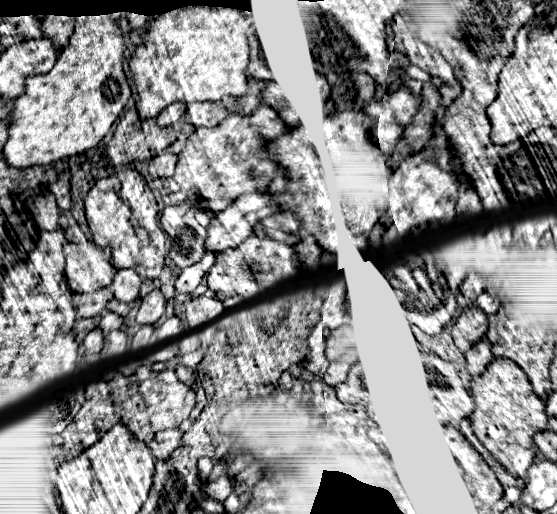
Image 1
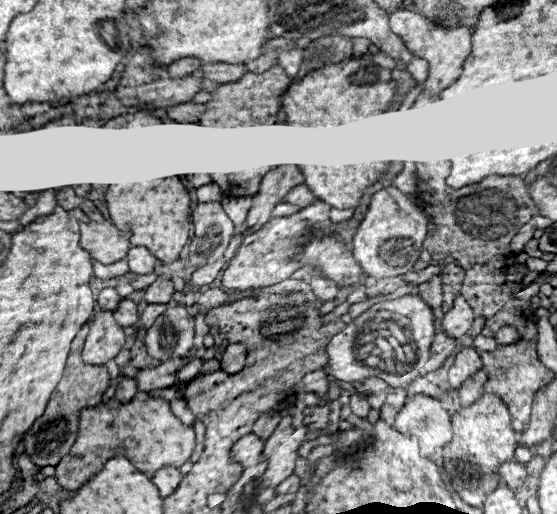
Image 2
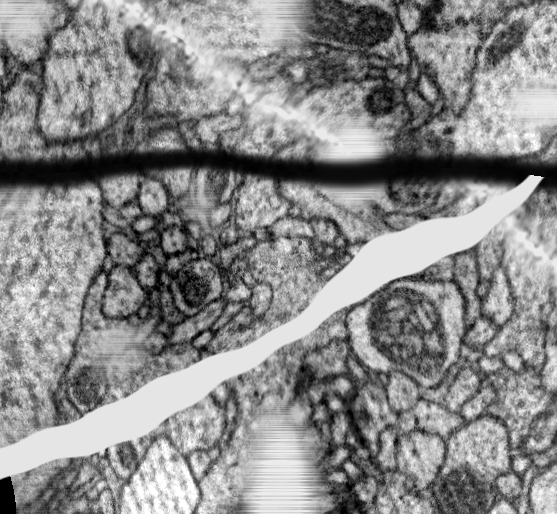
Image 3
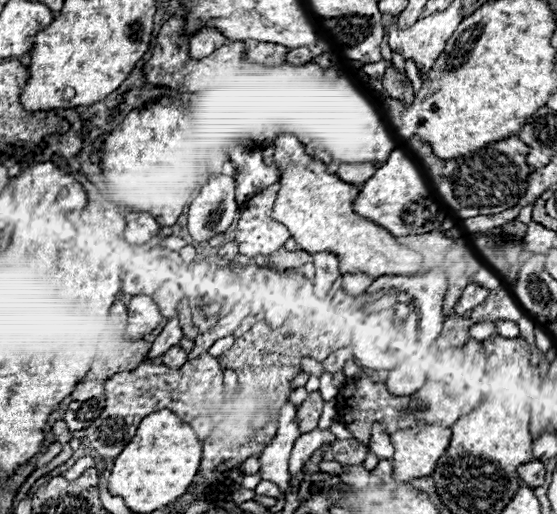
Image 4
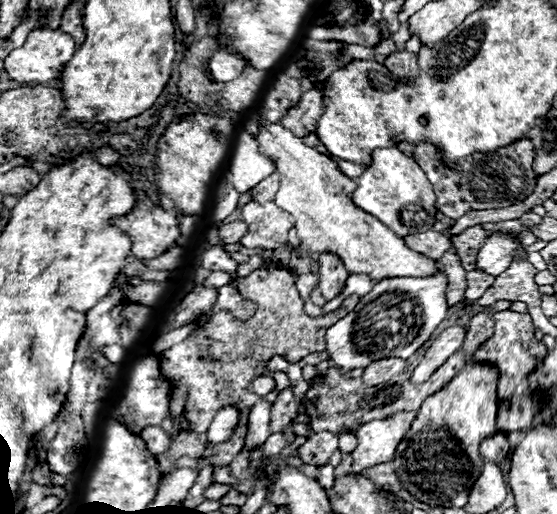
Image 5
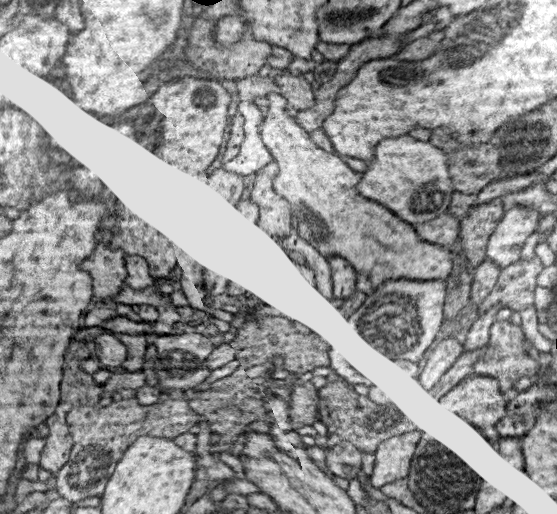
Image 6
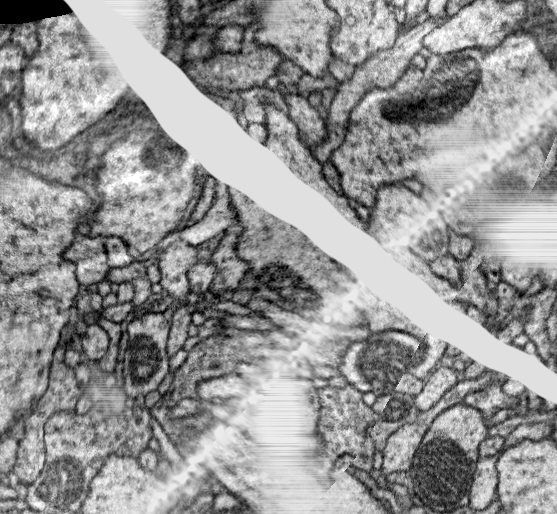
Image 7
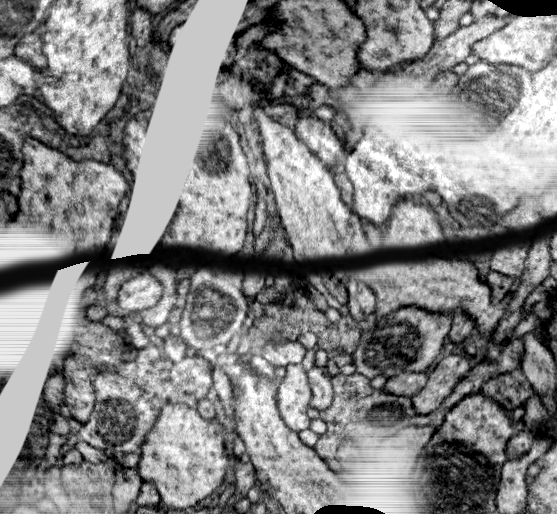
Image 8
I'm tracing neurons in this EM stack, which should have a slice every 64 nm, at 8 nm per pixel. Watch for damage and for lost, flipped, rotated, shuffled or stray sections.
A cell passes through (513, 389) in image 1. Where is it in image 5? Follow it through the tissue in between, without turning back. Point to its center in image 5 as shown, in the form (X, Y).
(438, 462)

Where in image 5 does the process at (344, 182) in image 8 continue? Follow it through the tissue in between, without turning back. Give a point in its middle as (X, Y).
(313, 141)

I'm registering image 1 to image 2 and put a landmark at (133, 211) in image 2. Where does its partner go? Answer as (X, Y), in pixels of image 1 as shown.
(111, 226)

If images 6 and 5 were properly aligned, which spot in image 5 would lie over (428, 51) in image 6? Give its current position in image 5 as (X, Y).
(407, 64)

